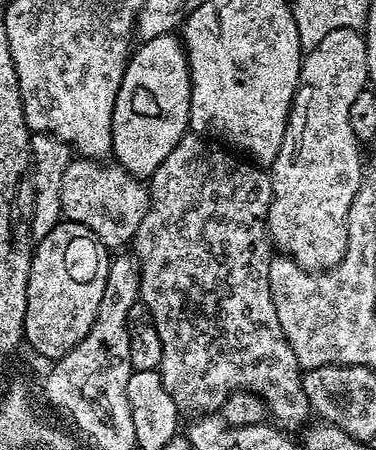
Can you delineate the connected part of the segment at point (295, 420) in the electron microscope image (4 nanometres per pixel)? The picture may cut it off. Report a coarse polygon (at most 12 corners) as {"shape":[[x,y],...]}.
{"shape":[[186,135],[152,172],[140,301],[177,409],[313,412],[270,295],[272,179]]}

